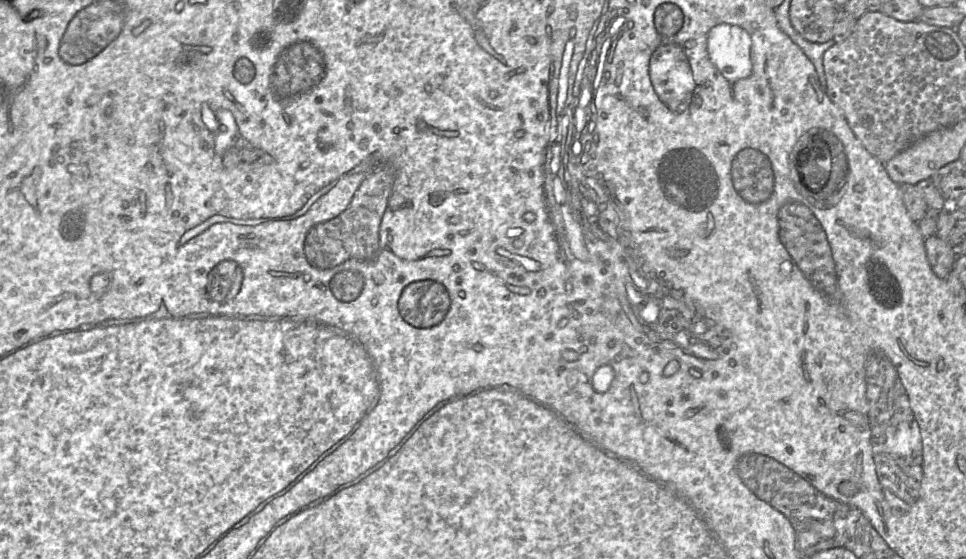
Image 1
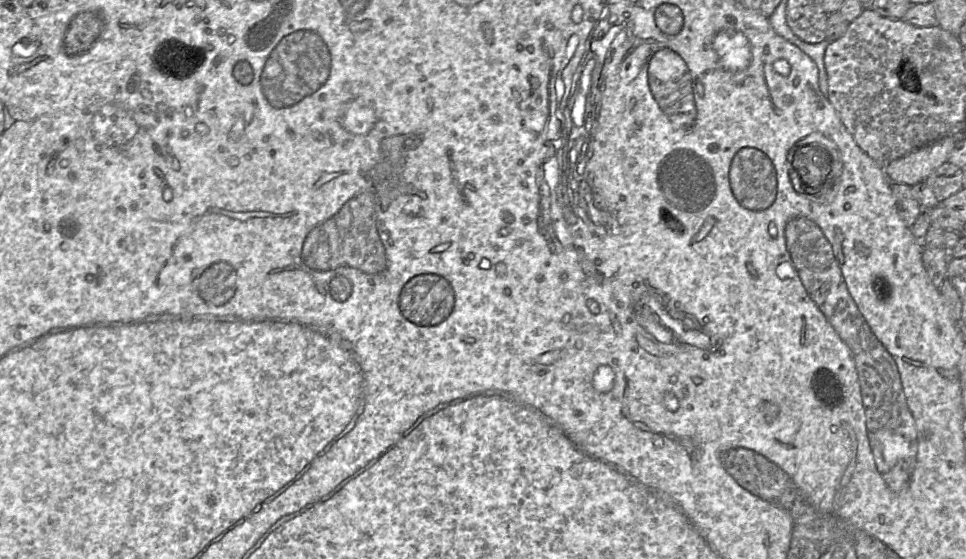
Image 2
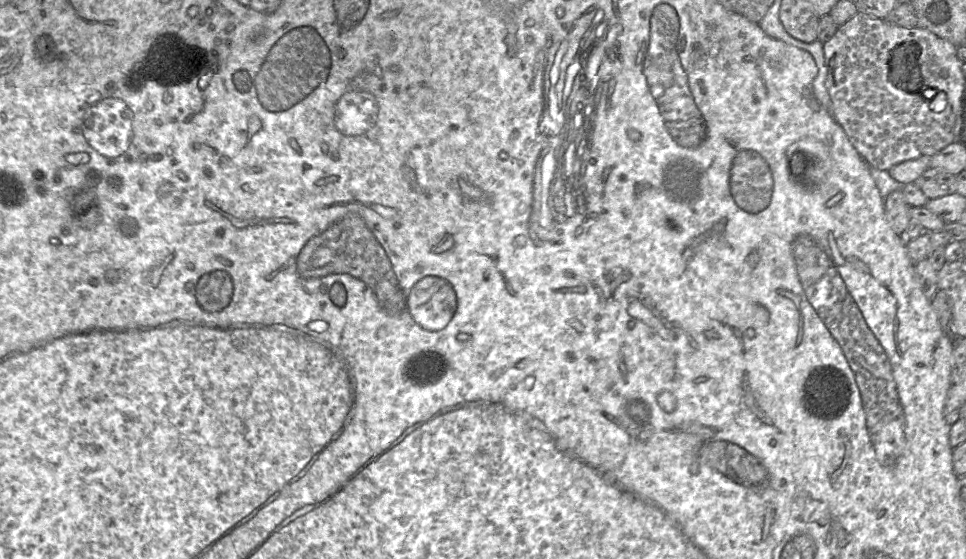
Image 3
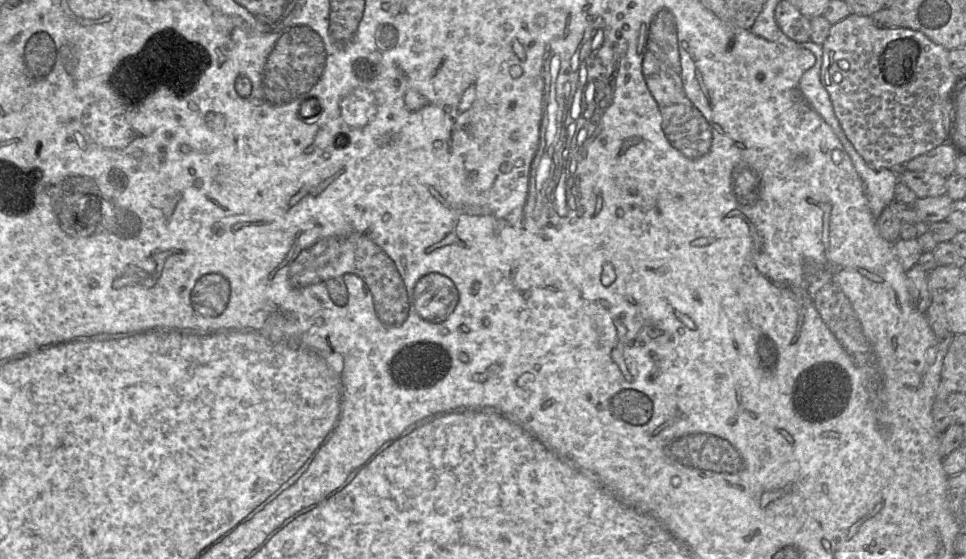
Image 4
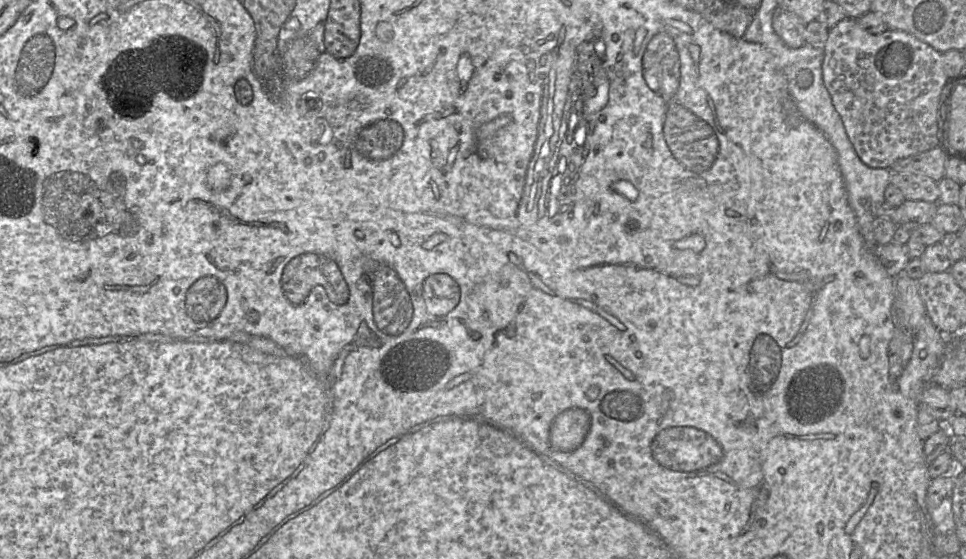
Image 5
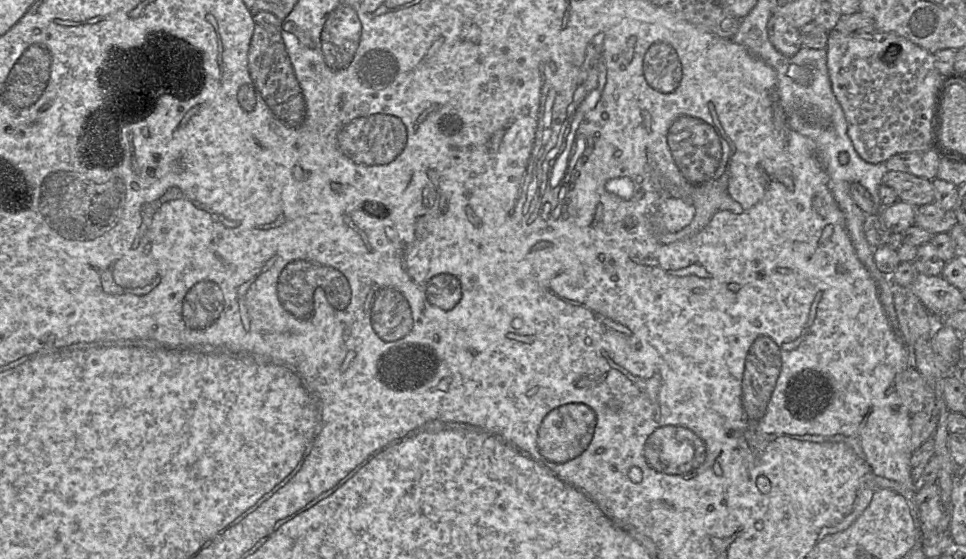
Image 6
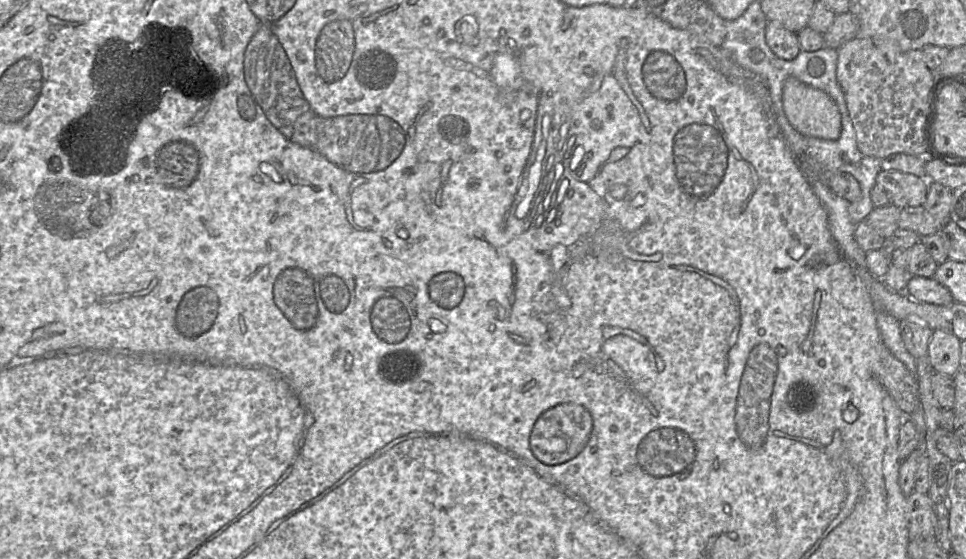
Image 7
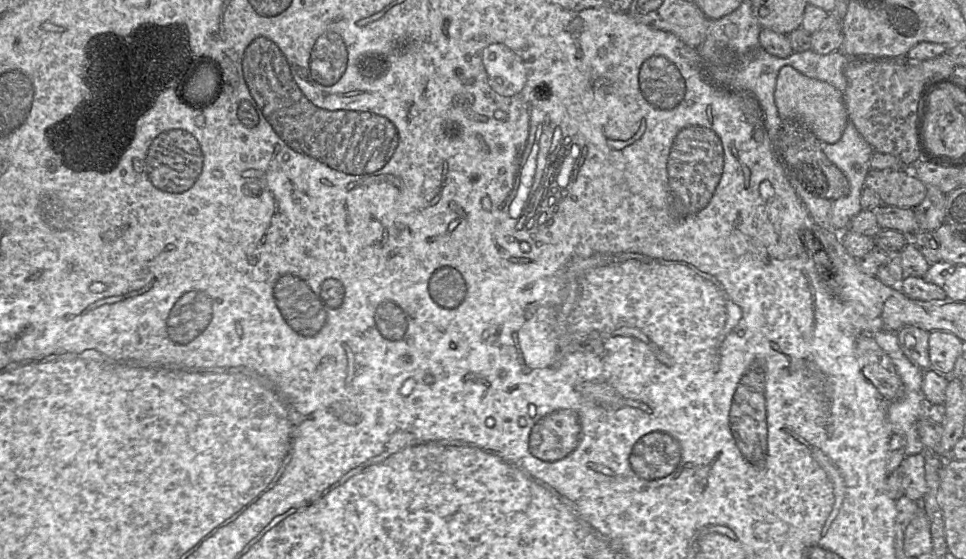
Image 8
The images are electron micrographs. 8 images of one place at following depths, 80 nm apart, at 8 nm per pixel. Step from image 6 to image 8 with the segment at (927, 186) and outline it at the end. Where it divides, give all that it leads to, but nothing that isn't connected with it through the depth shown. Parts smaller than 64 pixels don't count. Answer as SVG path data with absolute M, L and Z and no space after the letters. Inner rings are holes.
M870 169L864 180L864 187L876 192L882 204L898 208L914 209L926 195L926 185L911 170Z

